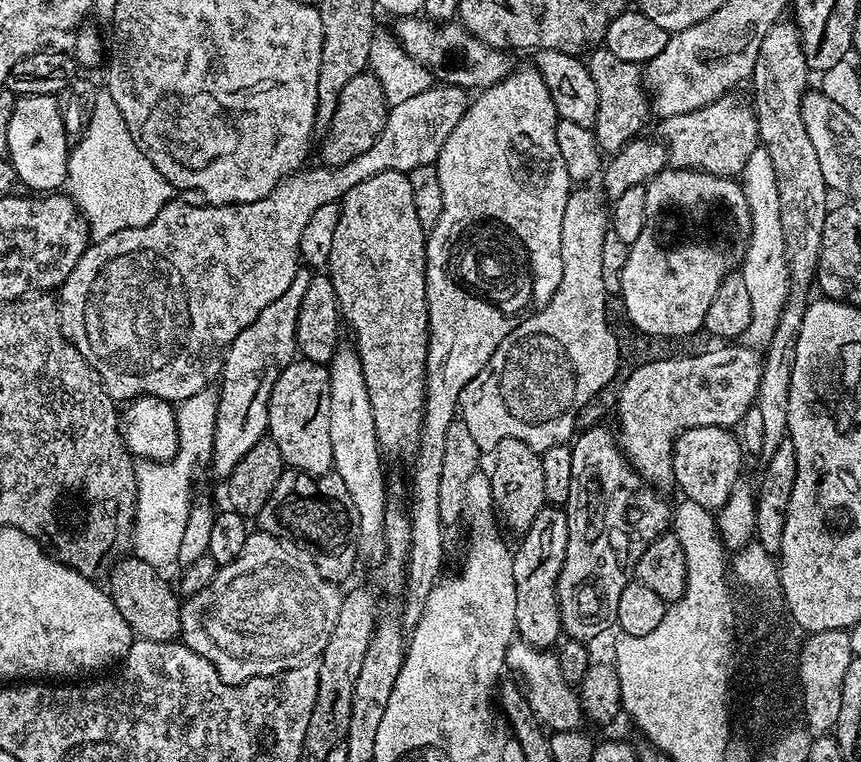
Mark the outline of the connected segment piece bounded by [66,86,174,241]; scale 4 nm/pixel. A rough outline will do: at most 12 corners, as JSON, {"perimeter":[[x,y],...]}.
{"perimeter":[[107,87],[71,145],[66,192],[93,241],[174,198]]}

